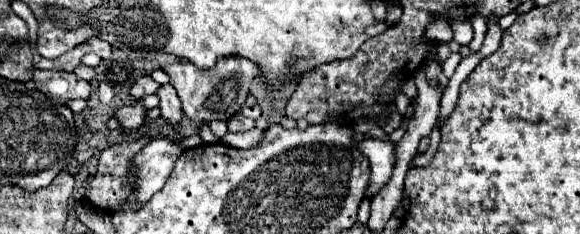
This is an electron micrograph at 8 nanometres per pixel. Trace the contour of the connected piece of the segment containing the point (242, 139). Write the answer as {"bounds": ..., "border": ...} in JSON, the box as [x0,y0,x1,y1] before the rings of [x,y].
{"bounds":[222,127,264,149],"border":[[[254,127],[254,129],[244,131],[244,133],[234,133],[234,135],[228,133],[222,139],[222,143],[230,145],[230,147],[236,147],[236,149],[254,149],[254,147],[258,147],[262,143],[262,139],[264,139],[264,131]]]}

